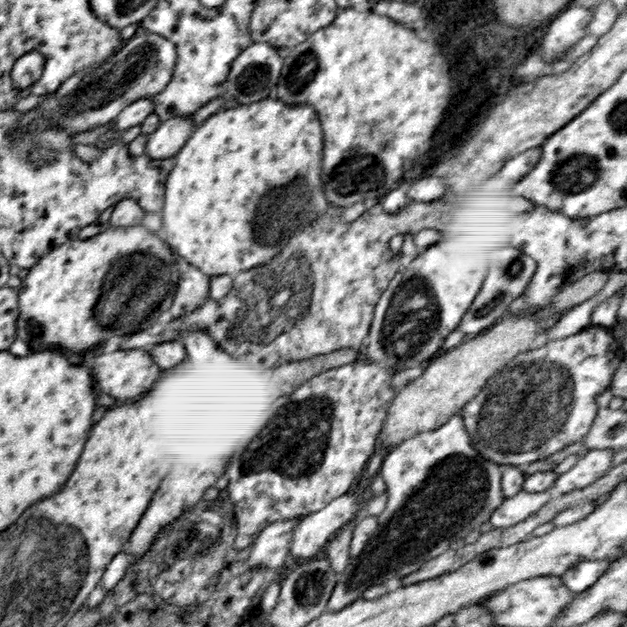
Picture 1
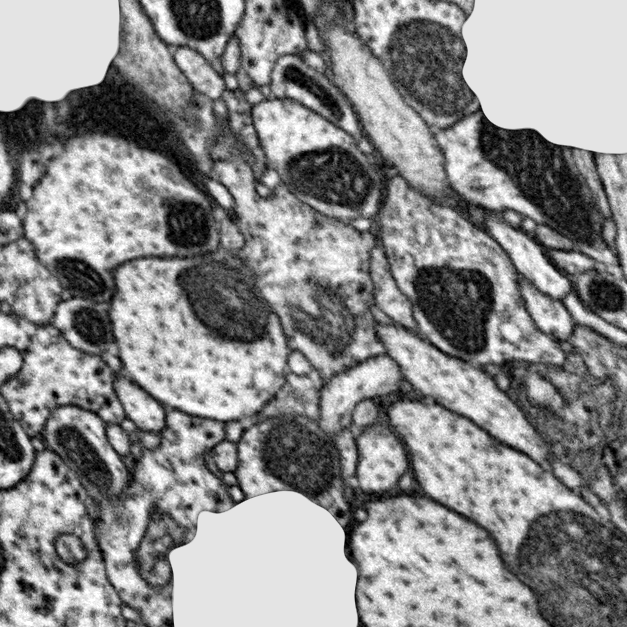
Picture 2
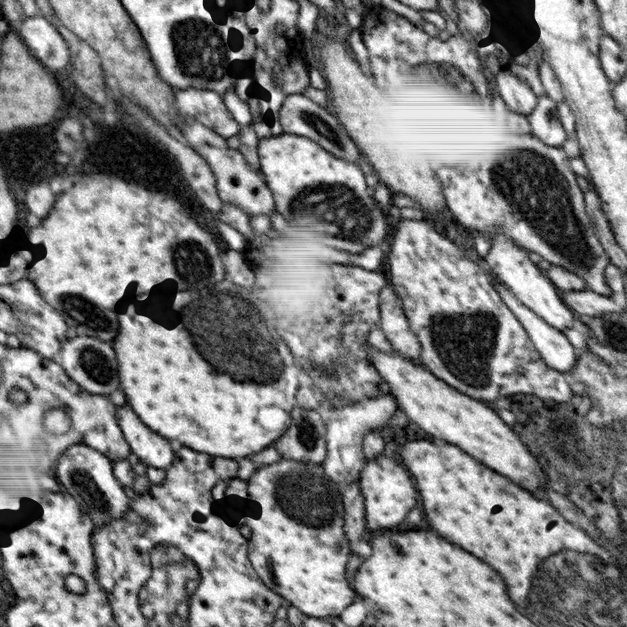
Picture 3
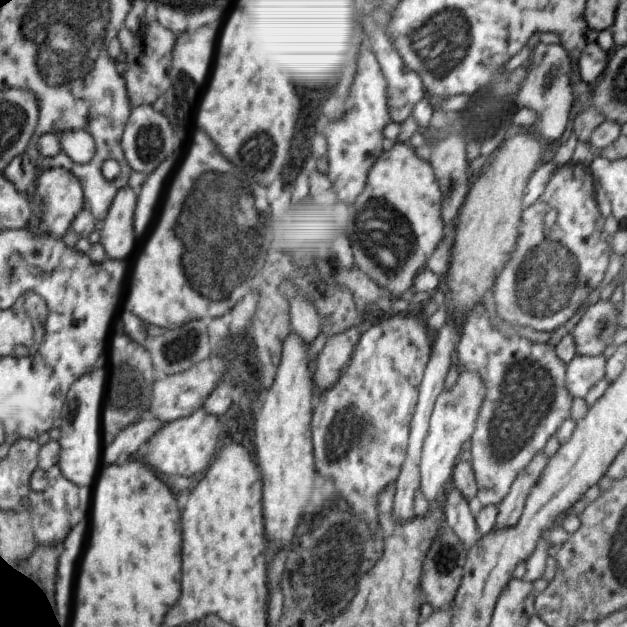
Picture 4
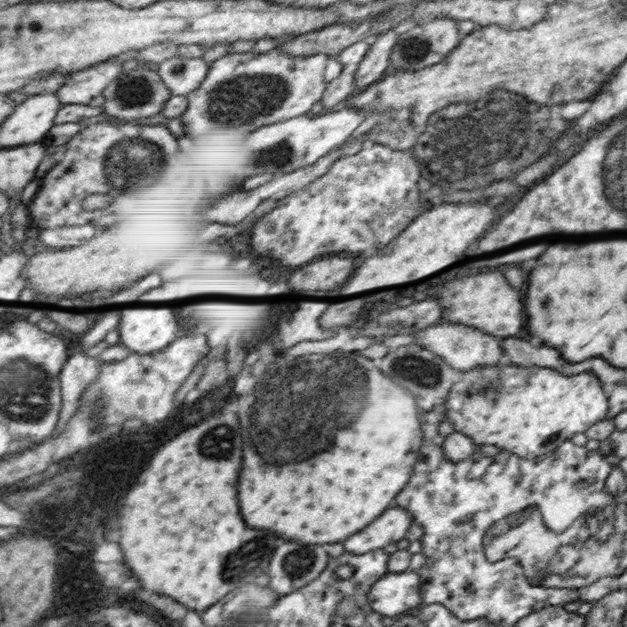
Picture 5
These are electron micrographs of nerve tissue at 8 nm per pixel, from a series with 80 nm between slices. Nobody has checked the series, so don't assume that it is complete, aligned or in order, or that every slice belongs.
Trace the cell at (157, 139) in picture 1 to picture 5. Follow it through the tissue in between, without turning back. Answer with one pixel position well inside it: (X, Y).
(393, 525)

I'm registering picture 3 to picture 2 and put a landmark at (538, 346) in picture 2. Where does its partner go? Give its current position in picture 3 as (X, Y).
(548, 385)

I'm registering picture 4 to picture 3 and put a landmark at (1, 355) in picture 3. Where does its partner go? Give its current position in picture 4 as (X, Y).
(99, 61)

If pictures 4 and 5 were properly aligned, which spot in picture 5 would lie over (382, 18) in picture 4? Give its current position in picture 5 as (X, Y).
(42, 442)

